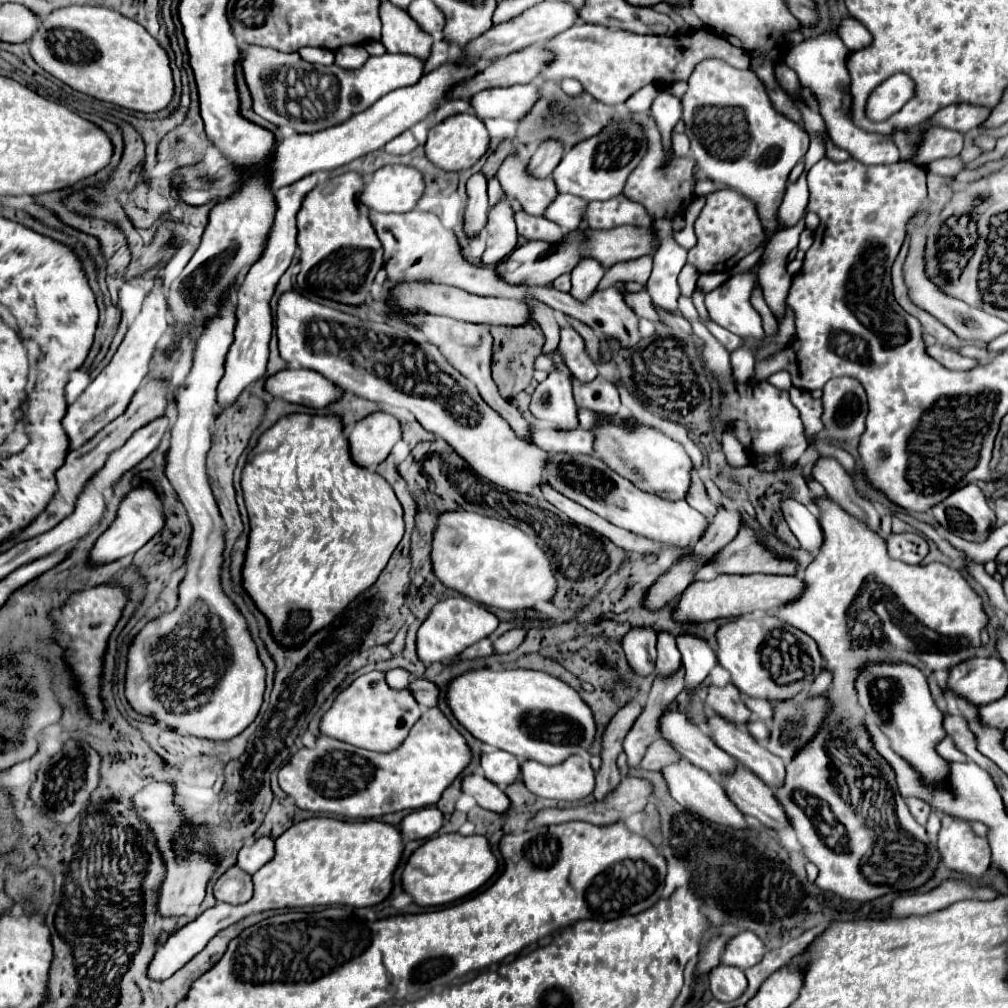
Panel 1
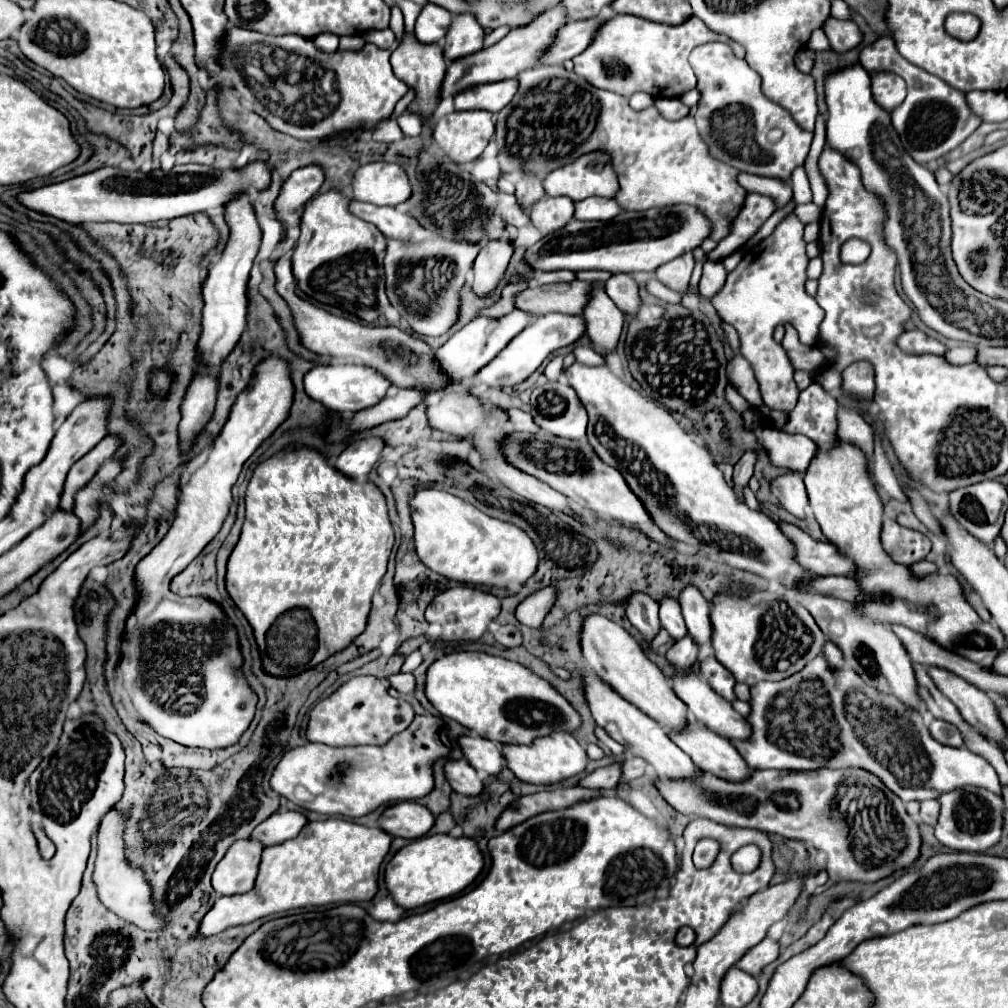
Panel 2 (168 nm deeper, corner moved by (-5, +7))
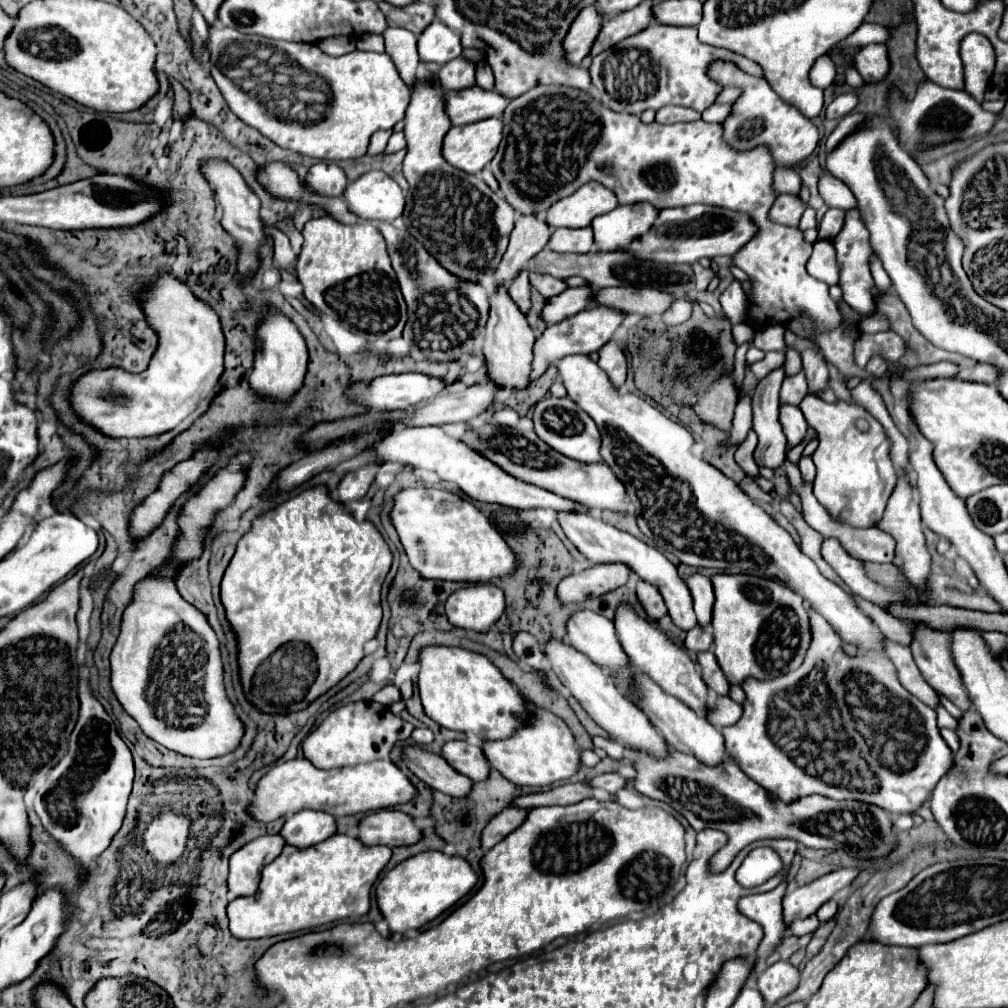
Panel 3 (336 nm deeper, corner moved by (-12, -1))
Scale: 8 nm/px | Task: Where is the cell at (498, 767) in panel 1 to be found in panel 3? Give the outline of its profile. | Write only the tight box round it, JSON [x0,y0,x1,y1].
[442,742,490,780]

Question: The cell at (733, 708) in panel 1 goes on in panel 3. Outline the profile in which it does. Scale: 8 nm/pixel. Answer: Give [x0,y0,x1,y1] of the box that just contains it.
[698,650,730,696]

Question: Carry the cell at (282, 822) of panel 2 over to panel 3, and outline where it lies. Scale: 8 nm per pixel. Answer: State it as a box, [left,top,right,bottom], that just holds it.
[280,810,336,848]

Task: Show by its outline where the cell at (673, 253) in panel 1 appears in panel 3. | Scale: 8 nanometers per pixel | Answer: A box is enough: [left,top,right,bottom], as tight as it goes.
[692,262,714,292]

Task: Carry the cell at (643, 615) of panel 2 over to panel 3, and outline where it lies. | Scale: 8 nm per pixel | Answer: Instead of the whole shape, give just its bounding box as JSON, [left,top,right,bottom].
[636,580,668,620]

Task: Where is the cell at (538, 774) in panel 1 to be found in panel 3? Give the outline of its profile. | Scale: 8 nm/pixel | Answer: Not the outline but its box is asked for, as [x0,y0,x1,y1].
[484,708,582,788]

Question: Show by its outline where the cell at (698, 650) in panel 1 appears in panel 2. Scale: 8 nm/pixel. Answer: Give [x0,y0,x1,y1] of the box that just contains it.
[679,586,711,644]

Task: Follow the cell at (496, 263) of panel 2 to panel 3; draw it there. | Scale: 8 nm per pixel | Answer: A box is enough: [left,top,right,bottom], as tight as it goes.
[484,288,534,394]

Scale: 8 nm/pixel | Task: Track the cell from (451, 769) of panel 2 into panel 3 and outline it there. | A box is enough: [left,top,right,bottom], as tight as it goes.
[404,746,474,798]

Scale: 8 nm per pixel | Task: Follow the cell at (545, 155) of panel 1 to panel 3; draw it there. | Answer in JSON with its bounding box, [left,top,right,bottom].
[494,216,550,284]

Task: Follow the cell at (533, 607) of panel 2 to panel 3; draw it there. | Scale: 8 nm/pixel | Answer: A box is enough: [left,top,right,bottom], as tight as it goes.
[558,564,630,602]

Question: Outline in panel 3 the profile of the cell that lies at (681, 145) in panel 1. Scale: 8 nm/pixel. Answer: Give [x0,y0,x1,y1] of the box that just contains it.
[656,106,700,124]

